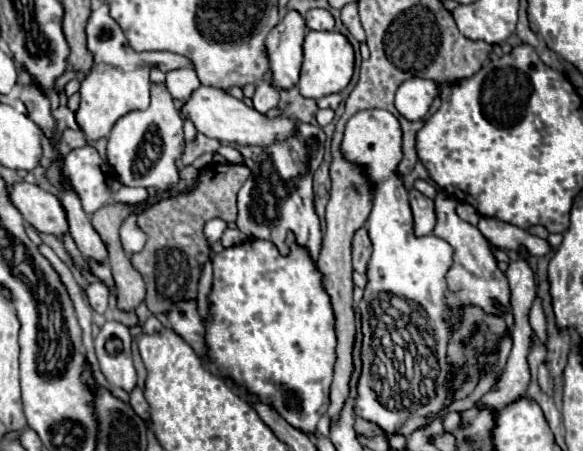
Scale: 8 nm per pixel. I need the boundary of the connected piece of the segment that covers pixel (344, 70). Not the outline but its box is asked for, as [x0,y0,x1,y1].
[298,30,354,100]

